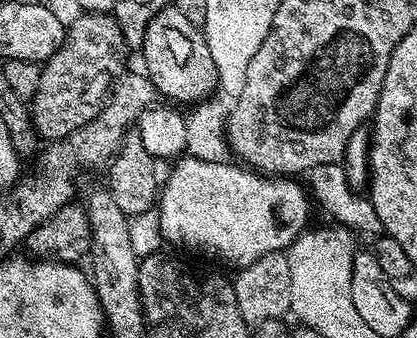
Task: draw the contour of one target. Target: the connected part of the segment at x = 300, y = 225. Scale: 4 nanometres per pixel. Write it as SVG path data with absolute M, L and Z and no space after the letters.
M187 154L179 157L173 165L158 198L157 216L161 239L165 243L205 251L239 270L267 253L285 251L309 225L310 198L305 187L295 179L269 177L232 162L206 162Z

